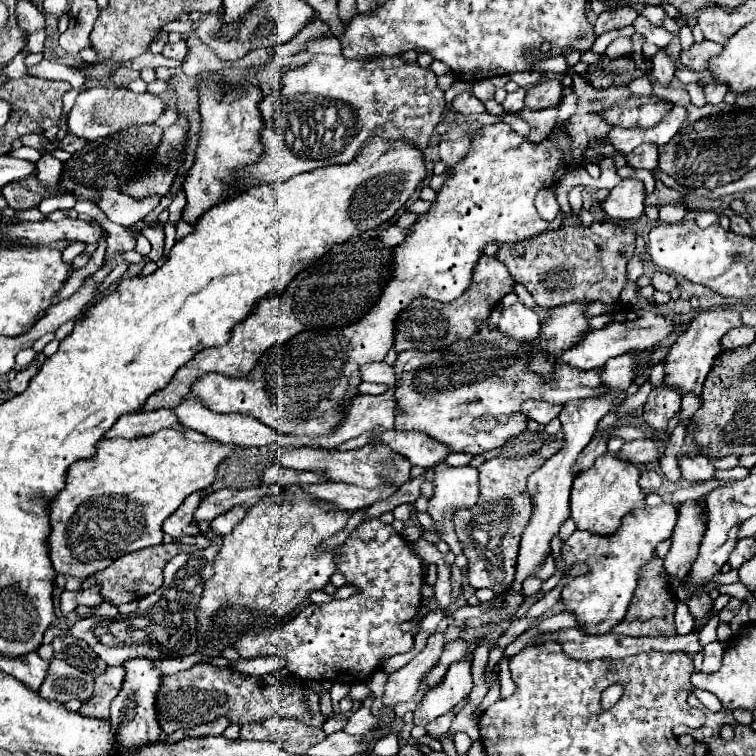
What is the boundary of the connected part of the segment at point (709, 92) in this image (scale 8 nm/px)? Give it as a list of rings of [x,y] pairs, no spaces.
[[[718,82],[704,88],[704,96],[706,96],[706,102],[708,102],[708,104],[720,104],[720,102],[724,100],[726,92],[728,92],[728,88],[726,88],[724,84],[720,86]]]

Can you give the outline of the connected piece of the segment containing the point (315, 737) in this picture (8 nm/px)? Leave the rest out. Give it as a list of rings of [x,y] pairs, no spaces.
[[[272,716],[264,722],[240,726],[240,738],[242,740],[268,740],[268,742],[278,744],[290,754],[304,754],[310,746],[324,740],[324,732],[320,728],[312,728],[296,720]]]

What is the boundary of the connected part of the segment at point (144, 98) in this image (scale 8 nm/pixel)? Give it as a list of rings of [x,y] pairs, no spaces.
[[[84,88],[78,94],[76,104],[68,116],[68,128],[78,138],[98,140],[98,138],[110,136],[118,130],[124,130],[128,126],[156,122],[156,118],[164,112],[164,108],[166,108],[166,104],[150,92],[138,94],[128,88]]]

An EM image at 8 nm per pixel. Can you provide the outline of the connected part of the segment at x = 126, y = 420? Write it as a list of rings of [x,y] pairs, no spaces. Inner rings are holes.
[[[160,408],[160,410],[152,410],[152,412],[132,412],[132,414],[124,414],[104,436],[106,438],[140,438],[140,436],[150,436],[162,428],[176,428],[188,434],[188,438],[192,438],[194,442],[204,442],[204,434],[196,432],[196,430],[188,430],[182,428],[176,420],[176,414],[172,410]]]

